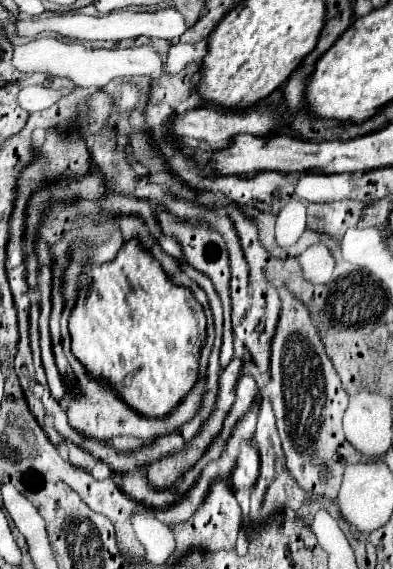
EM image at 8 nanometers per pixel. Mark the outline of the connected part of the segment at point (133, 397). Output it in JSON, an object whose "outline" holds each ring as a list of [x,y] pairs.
{"outline":[[[136,238],[126,240],[112,262],[84,266],[68,330],[72,338],[72,354],[84,364],[90,376],[112,384],[122,400],[142,416],[166,416],[166,412],[190,392],[198,378],[198,358],[206,340],[204,310],[190,290],[172,282],[158,260],[154,260]]]}

